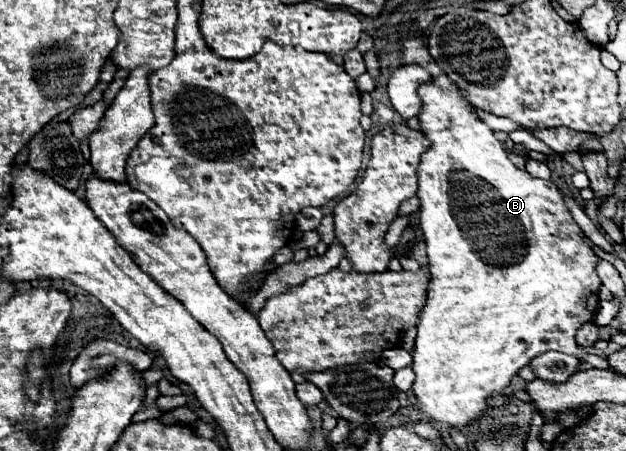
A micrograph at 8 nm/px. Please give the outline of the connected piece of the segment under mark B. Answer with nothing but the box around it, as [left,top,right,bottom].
[400,23,608,427]

